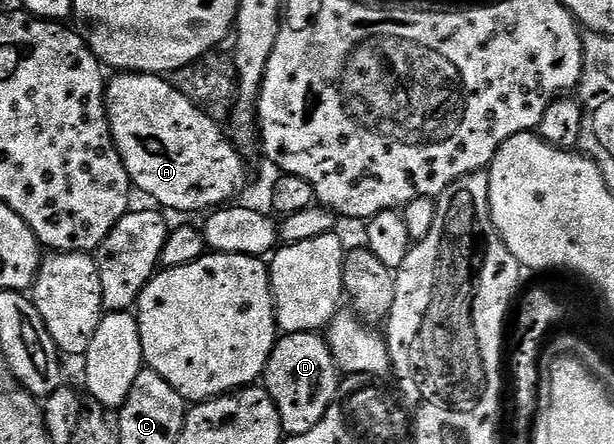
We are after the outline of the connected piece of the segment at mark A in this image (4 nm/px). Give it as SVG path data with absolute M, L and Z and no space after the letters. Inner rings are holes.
M121 71L112 74L105 83L107 120L111 136L136 192L144 191L156 199L160 208L171 211L203 211L222 208L243 187L247 171L243 168L240 148L222 131L216 120L210 119L196 103L191 103L183 92L162 75L144 75L138 71Z

